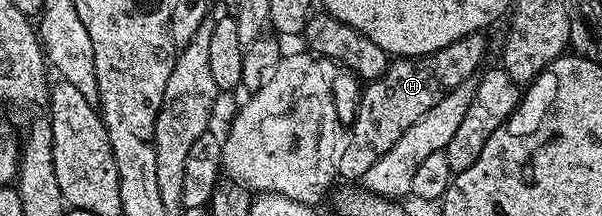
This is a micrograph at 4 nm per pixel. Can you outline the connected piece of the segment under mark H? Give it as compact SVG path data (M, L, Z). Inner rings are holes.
M484 33L468 34L455 40L455 44L447 44L447 48L439 48L439 52L434 54L424 54L418 58L394 57L387 72L364 87L357 115L353 118L353 130L351 126L347 134L343 160L339 160L338 175L342 179L345 177L345 180L364 179L379 156L386 154L395 140L399 140L399 136L403 136L403 132L407 132L407 128L423 116L423 112L435 108L435 104L459 88L459 84L470 81L482 69L485 37Z

